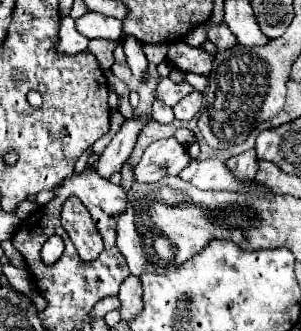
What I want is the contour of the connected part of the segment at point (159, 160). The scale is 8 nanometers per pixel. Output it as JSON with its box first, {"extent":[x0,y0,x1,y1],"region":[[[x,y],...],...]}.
{"extent":[134,137,192,183],"region":[[[176,137],[154,141],[142,155],[134,169],[134,179],[138,183],[154,183],[162,175],[180,173],[192,161],[188,149],[176,141]]]}

